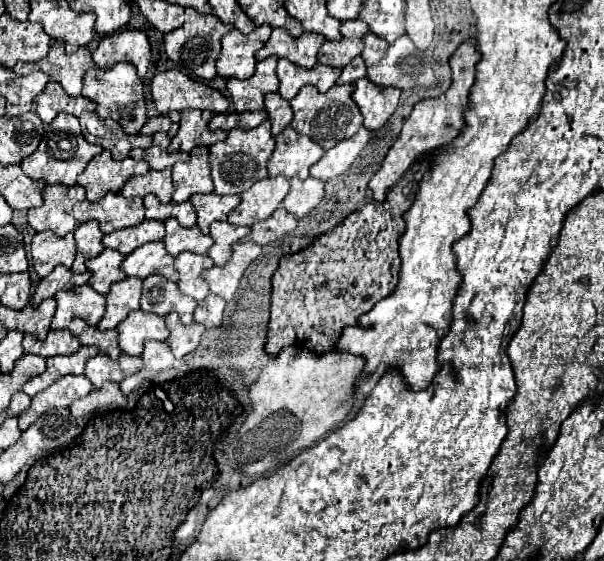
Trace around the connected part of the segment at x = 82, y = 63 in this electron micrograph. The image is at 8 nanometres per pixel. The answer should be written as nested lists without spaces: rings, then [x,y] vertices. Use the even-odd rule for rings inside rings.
[[[53,43],[47,57],[35,63],[37,69],[45,71],[53,81],[61,83],[63,89],[71,95],[77,97],[81,95],[81,85],[83,85],[83,75],[87,69],[97,67],[91,53],[87,49],[79,49],[77,53],[67,55],[61,43]]]

